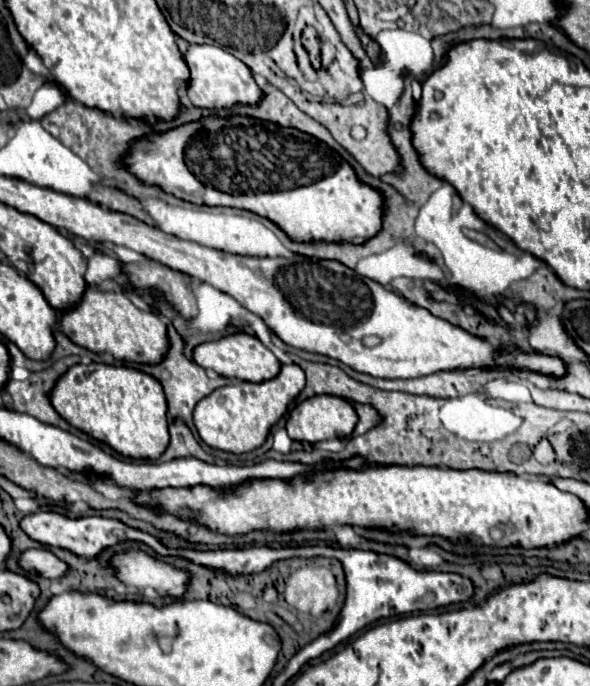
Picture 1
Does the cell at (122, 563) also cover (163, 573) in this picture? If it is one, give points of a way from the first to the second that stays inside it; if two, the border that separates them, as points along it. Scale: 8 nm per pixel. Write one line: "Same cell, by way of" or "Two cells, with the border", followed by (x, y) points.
Same cell, by way of (143, 569)

